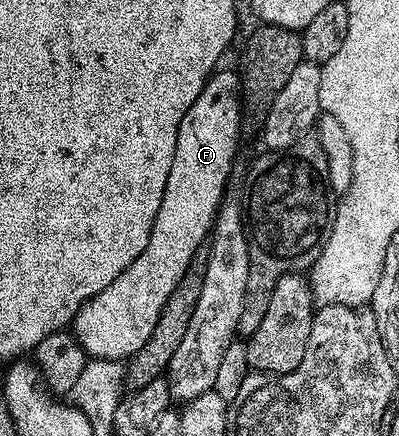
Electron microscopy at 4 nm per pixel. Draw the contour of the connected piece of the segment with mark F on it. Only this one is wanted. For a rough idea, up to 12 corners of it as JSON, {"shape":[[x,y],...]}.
{"shape":[[215,70],[148,245],[78,310],[90,359],[144,349],[227,194],[244,100]]}

